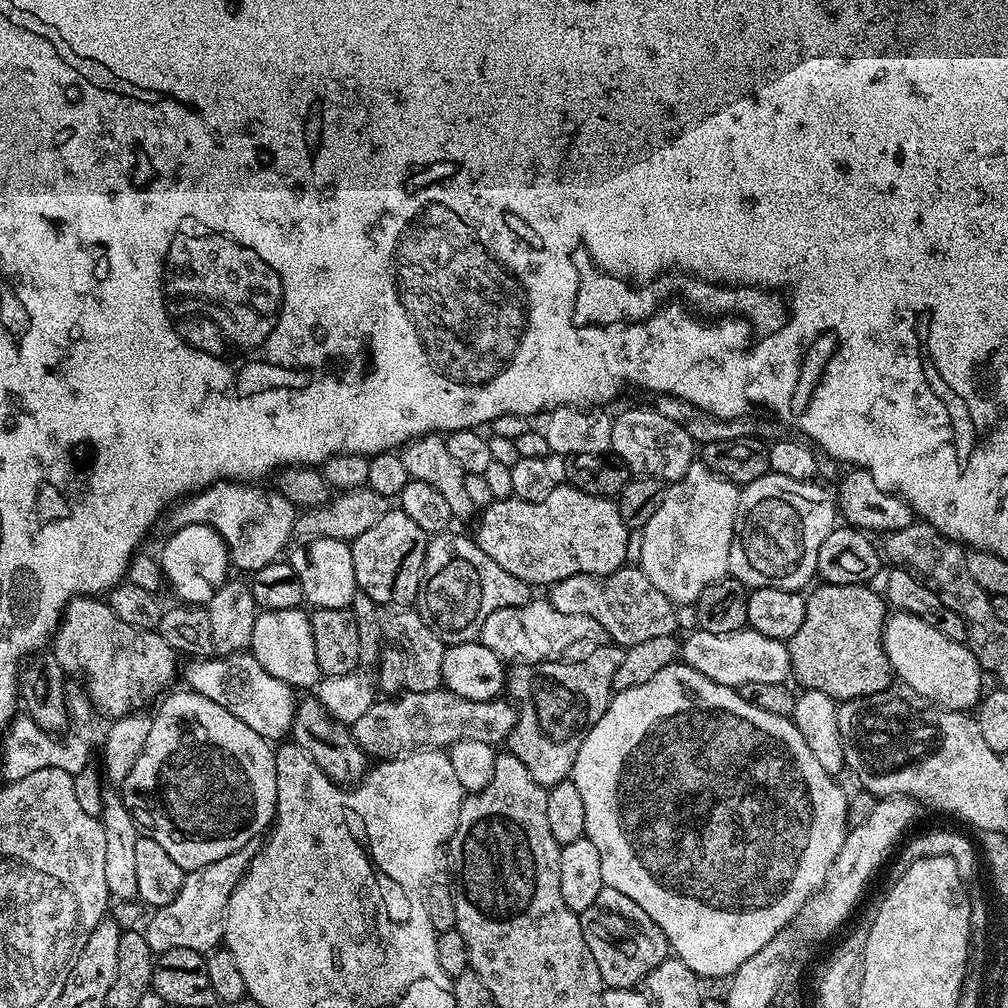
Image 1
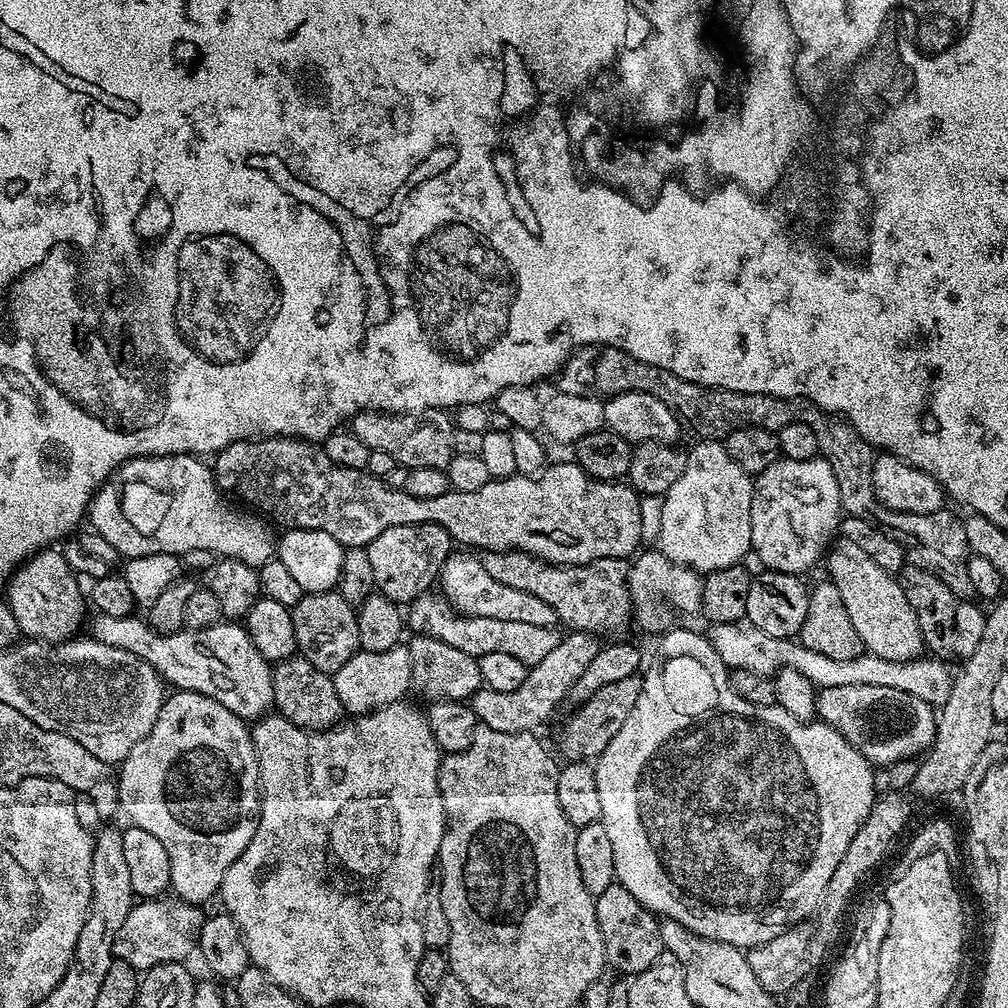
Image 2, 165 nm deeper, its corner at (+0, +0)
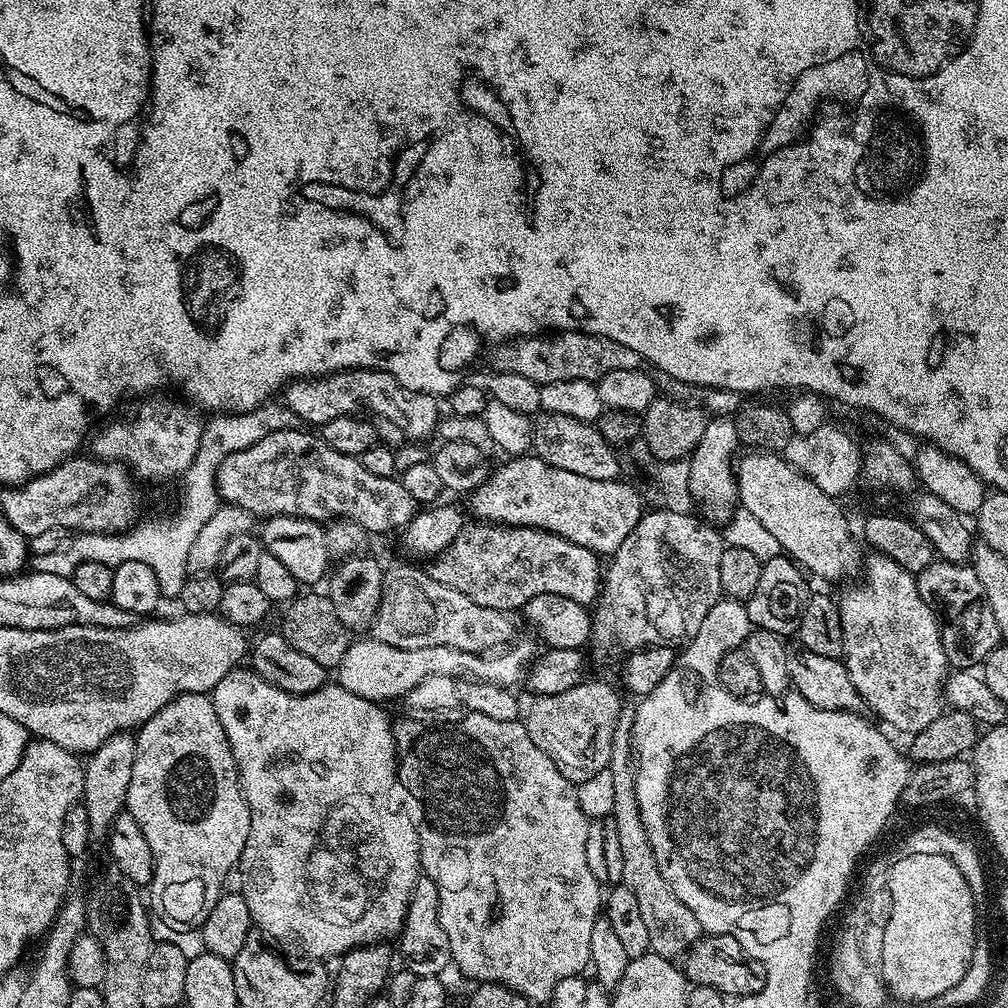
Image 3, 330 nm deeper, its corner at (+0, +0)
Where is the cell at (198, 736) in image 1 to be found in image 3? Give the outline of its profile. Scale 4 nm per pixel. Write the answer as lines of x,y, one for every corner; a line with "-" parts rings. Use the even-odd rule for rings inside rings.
187,692
140,725
126,811
134,814
134,822
142,826
142,834
150,842
156,863
150,885
154,908
156,903
157,910
172,924
203,924
206,914
214,910
214,902
225,891
224,879
231,872
233,875
239,865
250,834
250,810
238,775
238,762
228,745
211,695

